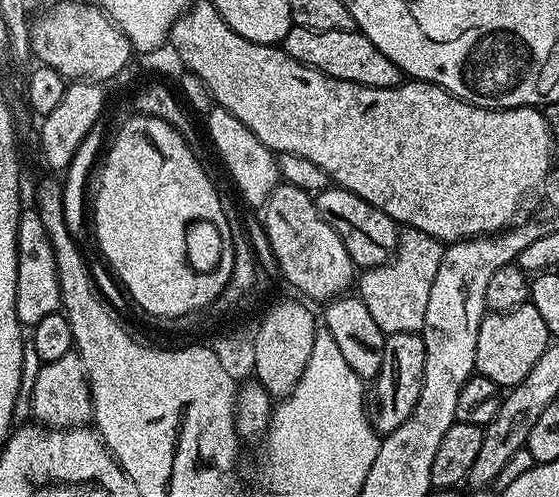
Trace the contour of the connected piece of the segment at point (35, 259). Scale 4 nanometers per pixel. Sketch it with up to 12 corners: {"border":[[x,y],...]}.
{"border":[[37,209],[16,228],[16,316],[59,313],[52,240]]}

